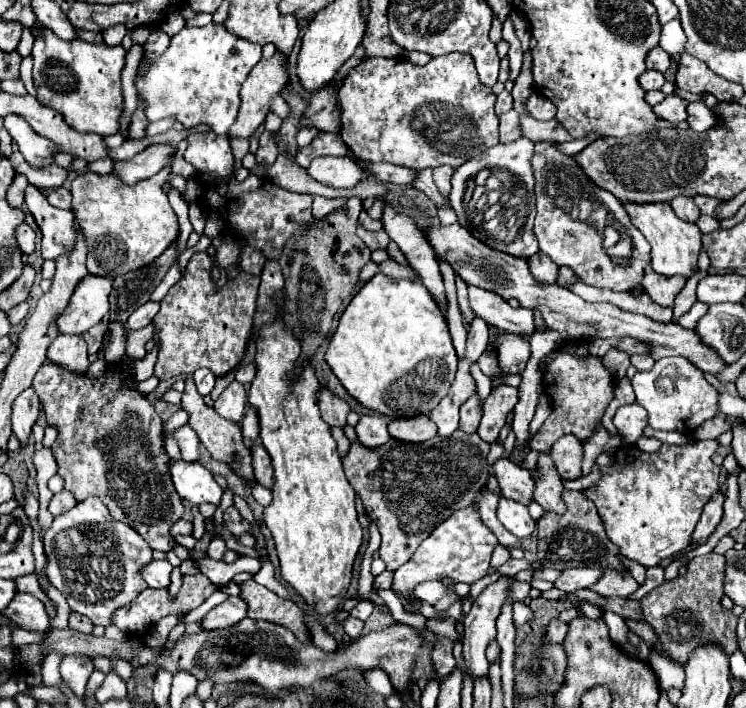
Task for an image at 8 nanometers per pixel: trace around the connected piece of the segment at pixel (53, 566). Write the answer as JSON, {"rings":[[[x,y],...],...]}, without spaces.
{"rings":[[[88,497],[76,503],[76,507],[72,507],[64,515],[54,517],[52,525],[44,533],[44,553],[48,557],[48,581],[66,597],[74,613],[88,617],[94,625],[112,625],[112,613],[132,603],[148,587],[140,575],[140,569],[152,561],[152,549],[132,527],[126,527],[126,531],[122,533],[114,533],[114,519],[98,497]]]}

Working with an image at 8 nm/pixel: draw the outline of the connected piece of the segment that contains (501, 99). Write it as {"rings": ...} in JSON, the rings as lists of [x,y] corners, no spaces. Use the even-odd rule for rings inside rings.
{"rings":[[[502,91],[496,99],[496,115],[504,113],[504,111],[510,111],[512,109],[512,95],[508,91]]]}

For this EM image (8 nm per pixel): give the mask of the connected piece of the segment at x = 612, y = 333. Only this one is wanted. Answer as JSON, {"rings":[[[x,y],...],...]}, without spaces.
{"rings":[[[460,223],[454,225],[430,225],[426,227],[426,237],[430,245],[436,251],[438,261],[446,261],[452,265],[456,275],[466,283],[474,285],[486,291],[492,291],[500,295],[502,299],[518,299],[522,307],[528,309],[538,309],[546,321],[546,325],[562,335],[562,339],[584,339],[584,341],[594,341],[594,339],[612,339],[612,337],[634,337],[640,343],[644,343],[650,349],[652,359],[662,359],[662,357],[672,357],[680,355],[686,357],[692,365],[702,369],[704,373],[716,375],[720,369],[726,365],[716,359],[714,351],[708,351],[704,343],[700,343],[698,335],[690,329],[684,329],[676,323],[658,323],[648,319],[646,315],[636,315],[622,311],[620,307],[612,303],[588,303],[582,297],[574,295],[572,291],[560,287],[560,285],[544,285],[536,283],[534,277],[528,271],[528,263],[524,259],[516,259],[512,255],[504,255],[502,251],[490,249],[486,243],[476,239],[466,227]]]}

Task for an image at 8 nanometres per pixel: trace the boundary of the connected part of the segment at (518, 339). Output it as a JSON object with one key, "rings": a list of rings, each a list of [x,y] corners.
{"rings":[[[488,325],[488,327],[490,327],[490,331],[496,333],[494,345],[496,345],[496,351],[498,351],[498,367],[500,367],[500,373],[492,379],[492,389],[496,389],[498,385],[502,385],[504,375],[524,371],[524,367],[530,359],[530,341],[522,335],[500,331],[492,325]]]}

